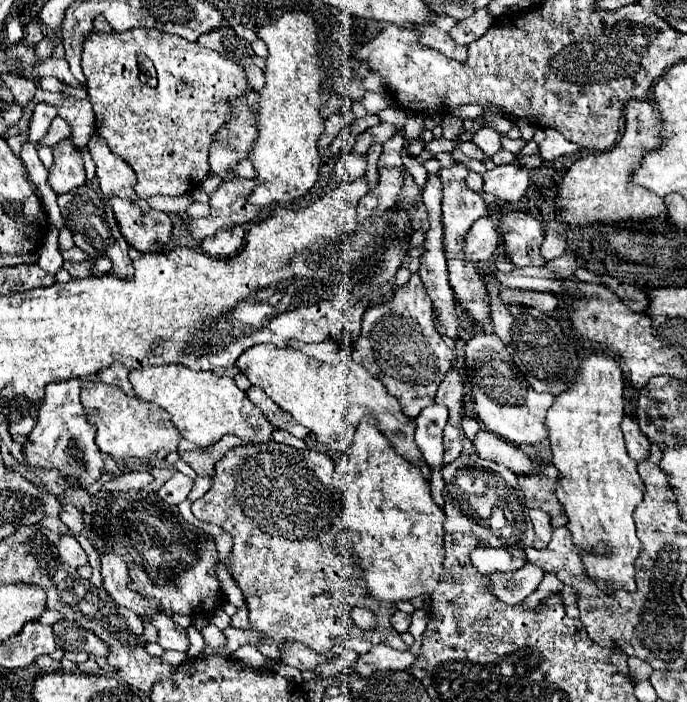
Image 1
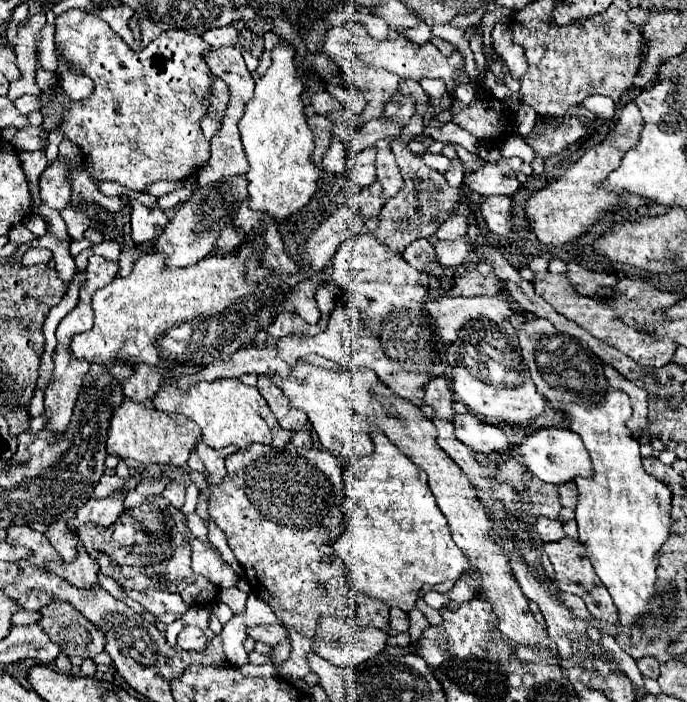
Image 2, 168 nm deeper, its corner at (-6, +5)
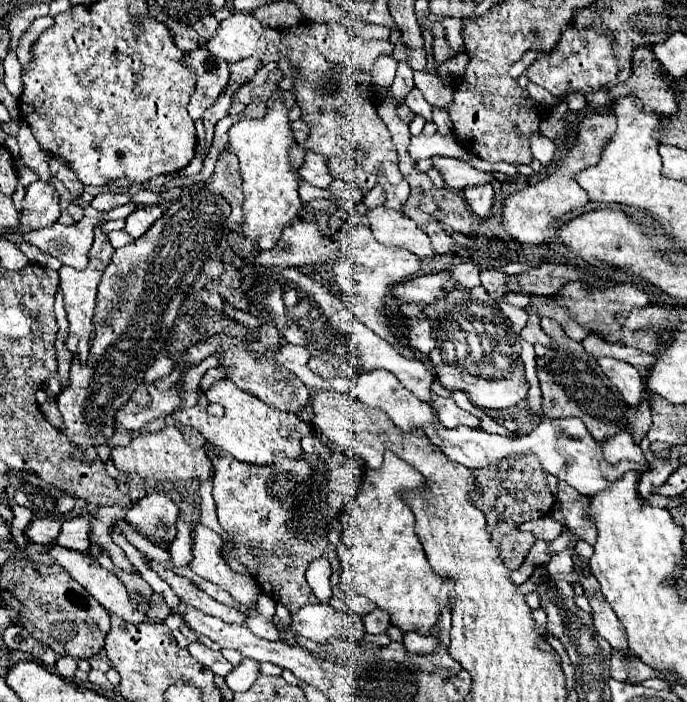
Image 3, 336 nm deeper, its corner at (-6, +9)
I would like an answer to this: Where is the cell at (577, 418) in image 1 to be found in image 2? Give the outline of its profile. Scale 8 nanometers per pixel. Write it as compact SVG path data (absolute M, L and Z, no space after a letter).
M607 387L607 393L599 405L581 407L577 403L567 405L563 411L565 423L571 431L581 435L585 449L591 455L593 475L591 477L575 477L579 501L575 509L575 519L579 525L579 541L583 543L589 561L595 567L595 573L607 587L613 597L613 603L619 609L621 625L633 625L639 615L647 611L647 601L655 593L655 553L667 541L671 531L669 521L669 489L667 485L659 485L657 479L645 473L641 463L640 444L625 427L625 421L631 419L631 403L627 393Z

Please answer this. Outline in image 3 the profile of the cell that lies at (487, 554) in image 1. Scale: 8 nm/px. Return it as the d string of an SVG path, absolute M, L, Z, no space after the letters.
M387 451L381 469L369 469L363 477L363 489L343 511L341 541L337 557L341 563L339 589L347 595L363 595L379 609L389 613L391 625L403 633L417 631L429 635L445 607L453 607L453 583L433 573L423 545L415 535L415 517L401 499L401 491L421 489L421 473L411 469L395 453Z

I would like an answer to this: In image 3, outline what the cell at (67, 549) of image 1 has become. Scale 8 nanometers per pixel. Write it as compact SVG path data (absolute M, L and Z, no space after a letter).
M45 517L45 519L33 519L31 527L25 531L25 535L31 543L49 545L57 539L59 531L61 531L61 521L53 521L53 519Z

